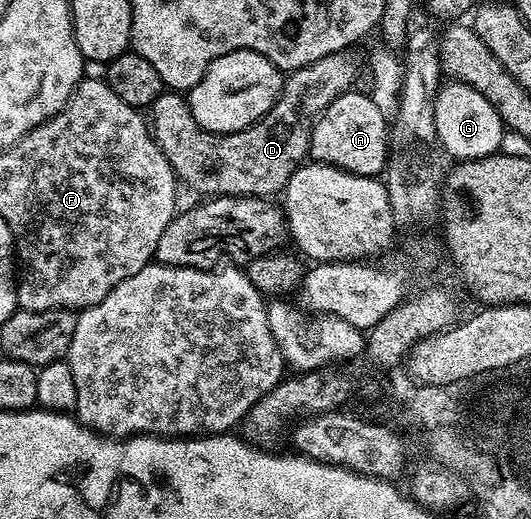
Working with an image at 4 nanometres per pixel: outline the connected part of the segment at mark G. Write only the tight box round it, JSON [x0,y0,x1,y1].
[435,82,504,161]

